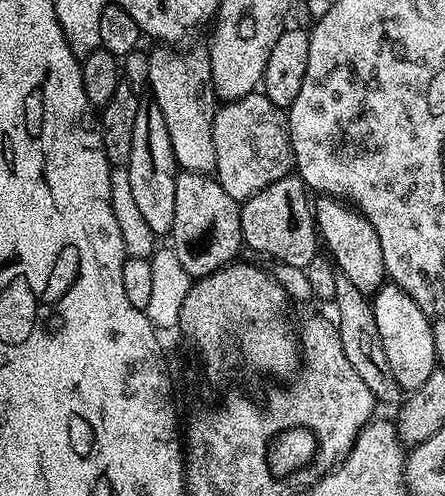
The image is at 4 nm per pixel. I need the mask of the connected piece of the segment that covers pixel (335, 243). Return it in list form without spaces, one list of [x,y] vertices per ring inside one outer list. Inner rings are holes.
[[[320,196],[314,202],[314,217],[319,237],[328,245],[327,253],[330,255],[337,271],[344,273],[348,280],[354,284],[364,295],[371,296],[385,285],[386,275],[384,272],[384,261],[382,260],[382,244],[378,244],[378,232],[374,232],[374,224],[366,220],[355,206],[347,201],[331,196]]]

